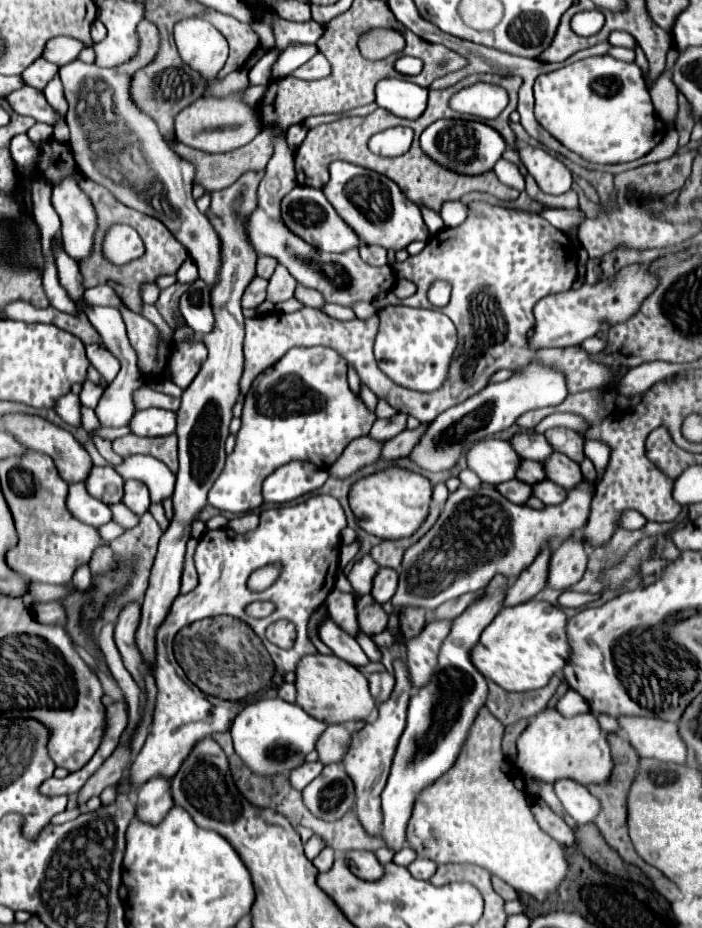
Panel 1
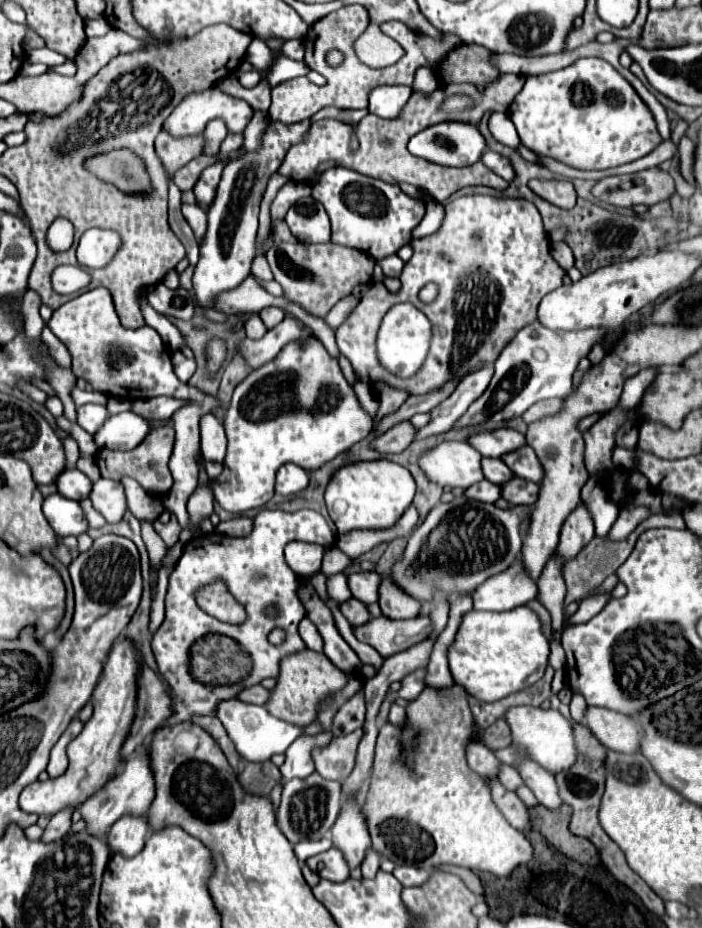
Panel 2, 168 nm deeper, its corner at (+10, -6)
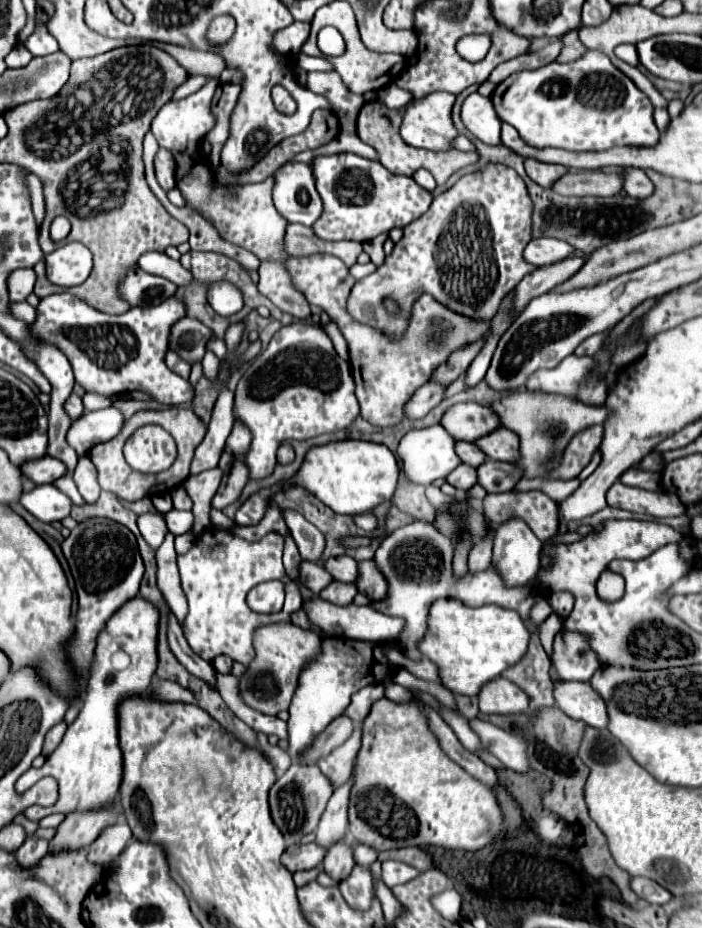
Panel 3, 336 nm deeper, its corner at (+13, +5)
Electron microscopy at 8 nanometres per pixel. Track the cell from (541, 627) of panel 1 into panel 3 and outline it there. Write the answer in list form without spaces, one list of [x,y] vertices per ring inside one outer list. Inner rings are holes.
[[[437,599],[429,609],[427,619],[427,633],[421,641],[419,649],[425,657],[429,657],[439,667],[439,677],[443,685],[459,695],[477,695],[483,685],[497,679],[509,665],[519,663],[529,649],[531,633],[527,631],[523,619],[517,611],[505,609],[499,605],[483,605],[483,607],[469,607],[459,599]]]

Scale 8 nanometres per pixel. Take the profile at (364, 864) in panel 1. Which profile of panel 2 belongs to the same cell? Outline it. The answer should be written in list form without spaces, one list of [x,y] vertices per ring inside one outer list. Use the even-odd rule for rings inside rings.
[[[330,848],[328,852],[322,852],[318,856],[312,856],[304,862],[310,870],[318,872],[320,878],[330,880],[330,882],[344,882],[348,880],[348,864],[344,862],[344,856],[340,854],[338,848]]]

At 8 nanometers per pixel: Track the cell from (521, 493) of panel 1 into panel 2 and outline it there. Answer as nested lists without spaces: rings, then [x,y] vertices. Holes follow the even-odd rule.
[[[480,480],[464,490],[464,496],[478,502],[496,502],[500,498],[500,488],[488,480]]]

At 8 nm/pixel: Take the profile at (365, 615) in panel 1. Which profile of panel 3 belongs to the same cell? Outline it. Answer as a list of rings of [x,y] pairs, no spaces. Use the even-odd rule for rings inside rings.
[[[333,581],[329,587],[325,587],[319,597],[325,601],[331,601],[335,605],[351,605],[357,595],[357,587],[353,583],[341,583]]]

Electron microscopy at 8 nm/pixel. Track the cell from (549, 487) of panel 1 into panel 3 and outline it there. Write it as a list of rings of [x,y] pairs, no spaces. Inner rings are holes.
[[[489,459],[481,467],[477,467],[477,481],[479,481],[479,485],[483,485],[487,489],[487,493],[513,491],[521,477],[523,477],[523,473],[513,463]]]

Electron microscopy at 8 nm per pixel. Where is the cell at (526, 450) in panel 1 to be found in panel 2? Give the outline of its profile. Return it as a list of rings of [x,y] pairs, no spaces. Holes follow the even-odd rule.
[[[498,428],[492,432],[478,432],[468,438],[470,446],[476,448],[482,456],[490,458],[500,458],[506,452],[518,450],[520,446],[526,444],[524,436],[512,428]]]

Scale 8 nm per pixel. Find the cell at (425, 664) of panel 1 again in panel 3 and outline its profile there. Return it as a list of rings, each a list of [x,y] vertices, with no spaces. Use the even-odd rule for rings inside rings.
[[[353,723],[353,735],[343,745],[335,747],[329,755],[317,761],[323,775],[329,775],[333,787],[339,787],[349,779],[349,773],[357,759],[357,751],[361,747],[361,725],[363,723]]]

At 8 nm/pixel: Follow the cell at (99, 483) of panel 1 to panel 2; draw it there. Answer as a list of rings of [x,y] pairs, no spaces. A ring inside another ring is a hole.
[[[66,468],[56,478],[54,484],[58,488],[58,494],[62,494],[64,498],[72,498],[72,500],[88,498],[88,490],[92,490],[92,482],[78,468]]]

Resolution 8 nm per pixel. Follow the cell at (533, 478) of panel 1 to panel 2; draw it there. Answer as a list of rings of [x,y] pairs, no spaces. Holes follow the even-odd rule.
[[[482,458],[482,472],[484,472],[484,478],[494,484],[500,484],[512,478],[512,472],[508,470],[508,466],[504,466],[504,462],[498,458]]]

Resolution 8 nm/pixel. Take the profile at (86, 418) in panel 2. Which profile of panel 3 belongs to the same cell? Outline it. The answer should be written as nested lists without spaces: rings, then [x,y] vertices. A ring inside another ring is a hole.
[[[73,393],[73,395],[67,399],[67,403],[65,403],[65,411],[67,411],[67,415],[69,415],[73,421],[75,421],[75,419],[79,419],[79,417],[83,415],[83,411],[85,411],[81,397]]]

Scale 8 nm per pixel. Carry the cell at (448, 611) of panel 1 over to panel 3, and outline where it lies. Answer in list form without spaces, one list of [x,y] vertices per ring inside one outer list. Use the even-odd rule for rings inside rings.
[[[313,599],[311,603],[305,603],[303,609],[307,611],[311,623],[321,627],[323,631],[343,635],[347,639],[357,639],[357,641],[393,641],[393,639],[399,639],[401,631],[405,629],[405,619],[385,615],[371,605],[367,605],[367,607],[357,607],[357,605],[339,607],[329,601],[323,601],[323,599]]]

